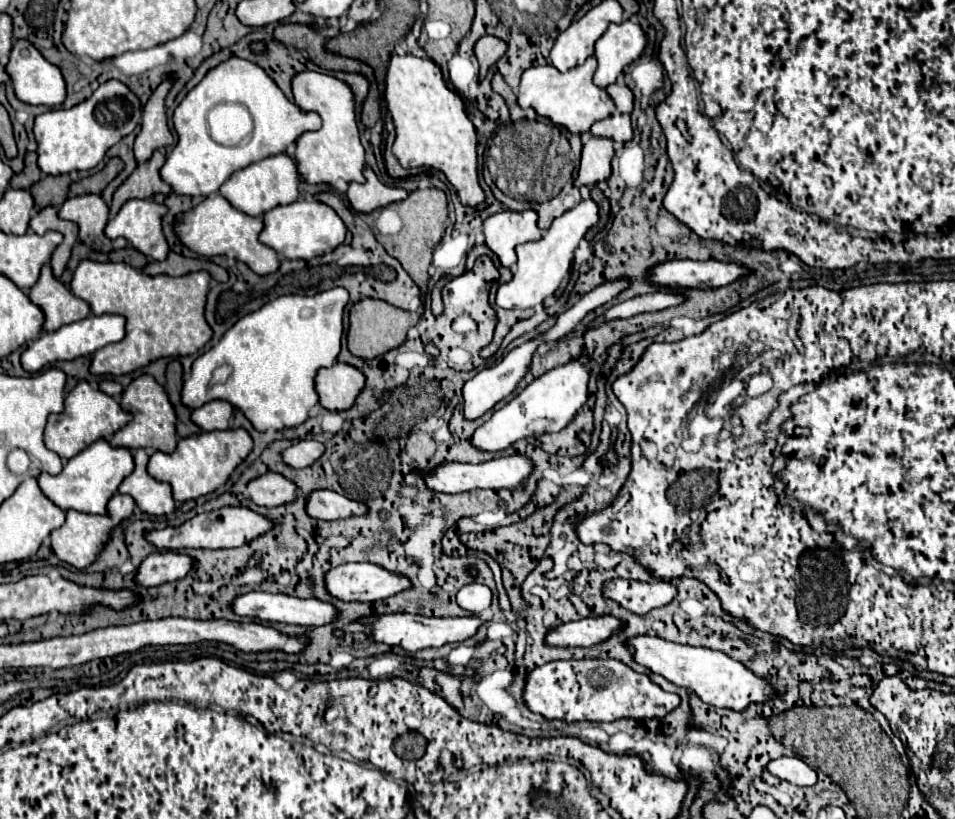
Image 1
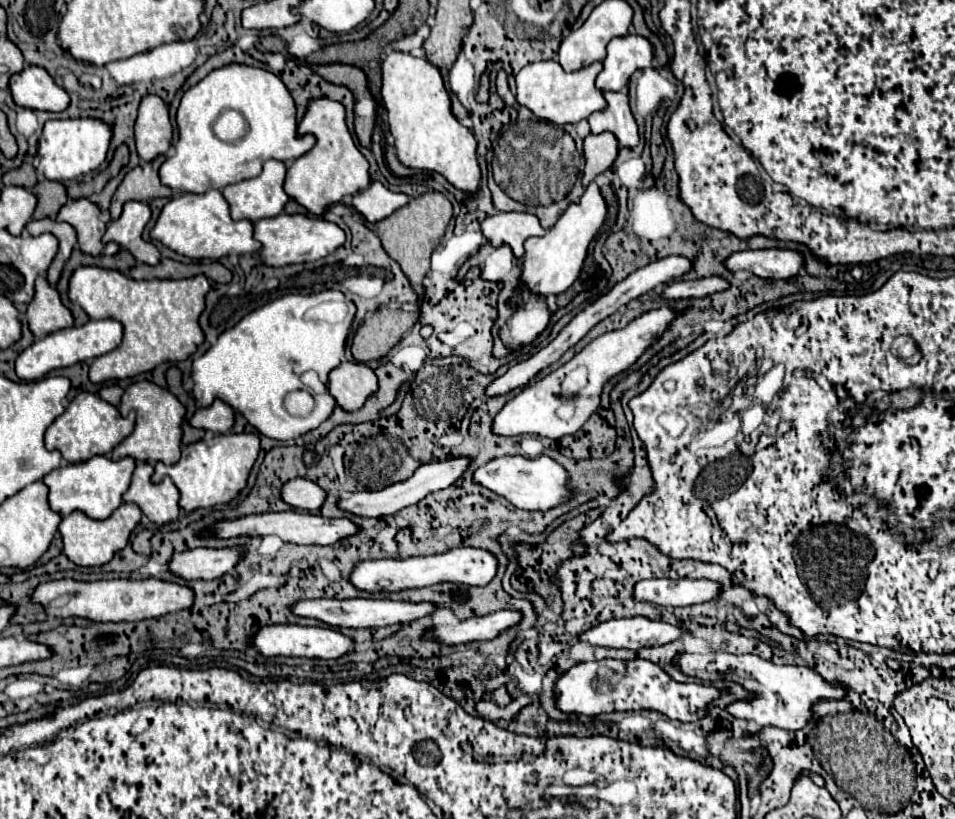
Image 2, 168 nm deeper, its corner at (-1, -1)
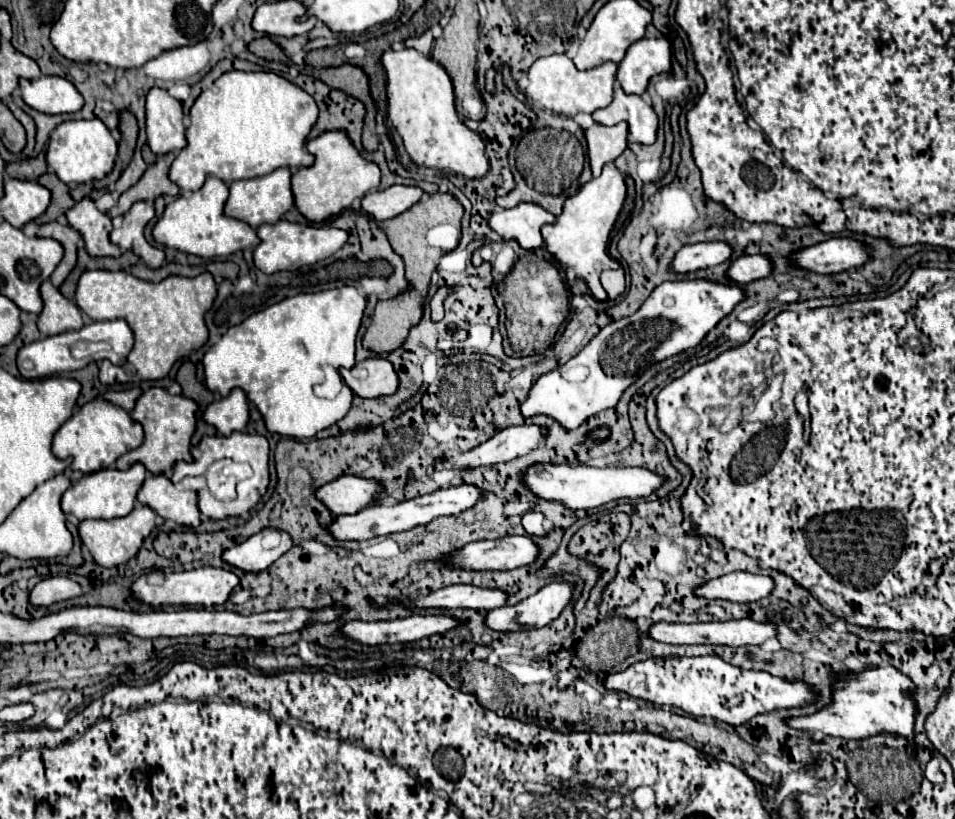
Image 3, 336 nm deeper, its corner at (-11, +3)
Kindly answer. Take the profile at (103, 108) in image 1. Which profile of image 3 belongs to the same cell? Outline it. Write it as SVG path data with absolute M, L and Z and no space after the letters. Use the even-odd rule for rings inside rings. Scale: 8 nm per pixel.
M97 118L71 120L71 122L59 124L51 132L51 140L47 148L47 164L49 164L49 170L55 172L61 182L81 184L81 182L105 178L113 170L117 154L118 144L101 120Z

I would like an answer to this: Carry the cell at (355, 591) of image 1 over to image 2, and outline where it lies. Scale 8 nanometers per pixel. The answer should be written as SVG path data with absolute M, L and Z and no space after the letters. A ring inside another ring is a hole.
M453 548L445 554L435 556L419 556L419 558L383 558L383 560L365 560L357 562L353 572L349 574L349 582L357 590L365 592L401 592L411 588L425 588L439 582L459 582L469 586L485 586L493 580L497 572L497 560L493 554L479 548Z

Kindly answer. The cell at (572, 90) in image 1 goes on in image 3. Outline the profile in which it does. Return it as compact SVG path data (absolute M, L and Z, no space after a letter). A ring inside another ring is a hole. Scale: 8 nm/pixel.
M551 54L537 58L535 64L529 68L529 80L527 96L531 96L533 102L553 110L555 114L567 114L573 116L577 112L593 114L599 108L609 106L613 100L613 76L617 72L617 64L605 62L601 66L595 66L591 70L577 70L575 64L565 54Z

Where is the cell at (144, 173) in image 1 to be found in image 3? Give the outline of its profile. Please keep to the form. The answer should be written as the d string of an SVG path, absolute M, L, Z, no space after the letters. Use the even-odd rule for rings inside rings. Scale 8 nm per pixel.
M165 154L165 156L159 156L157 160L161 162L155 162L153 166L149 166L149 170L143 174L143 178L131 186L129 190L125 190L119 200L117 200L117 212L123 216L135 202L139 200L147 200L147 202L153 202L157 196L161 194L169 194L169 196L177 196L179 194L179 188L177 184L173 184L167 176L169 172L169 164L173 160L173 154Z

